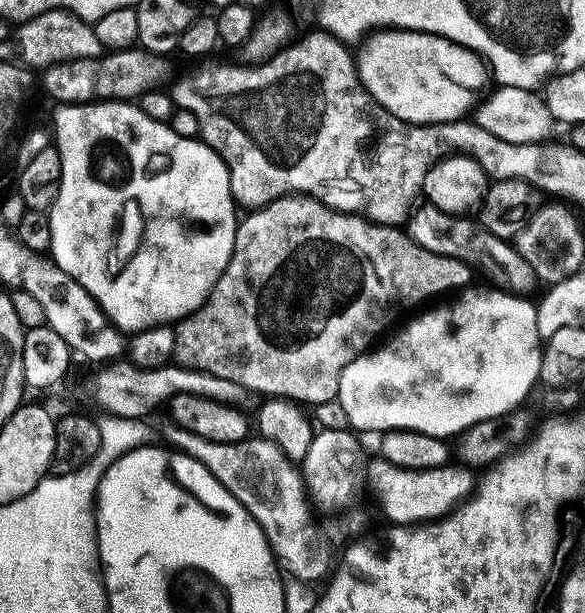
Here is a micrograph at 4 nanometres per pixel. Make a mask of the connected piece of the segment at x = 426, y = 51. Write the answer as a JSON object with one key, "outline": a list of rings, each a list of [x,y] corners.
{"outline":[[[381,28],[376,32],[370,33],[368,37],[360,43],[359,49],[356,51],[355,61],[357,64],[357,75],[361,78],[361,84],[365,90],[379,103],[384,110],[391,112],[399,120],[408,122],[411,126],[434,126],[435,124],[443,124],[444,122],[460,122],[466,117],[465,114],[474,109],[473,94],[477,94],[485,86],[485,81],[490,81],[491,70],[484,58],[473,50],[468,50],[466,46],[459,45],[458,42],[452,42],[446,38],[441,38],[437,34],[424,34],[421,30],[398,30],[396,28]]]}

